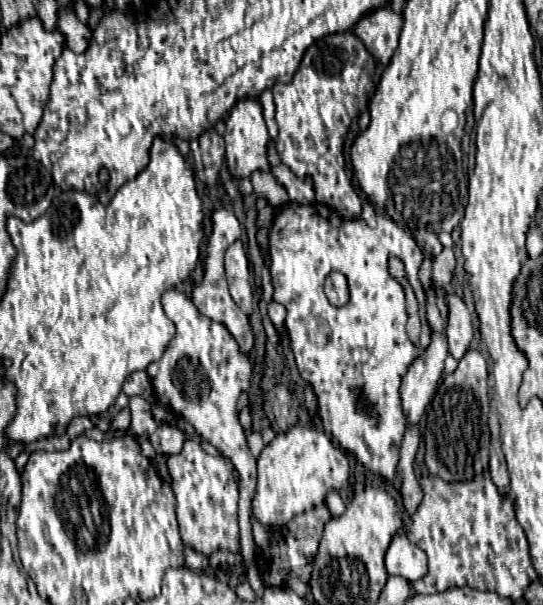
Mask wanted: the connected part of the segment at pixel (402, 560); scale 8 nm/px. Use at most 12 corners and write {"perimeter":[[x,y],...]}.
{"perimeter":[[405,534],[393,536],[385,554],[387,574],[419,580],[427,556]]}

